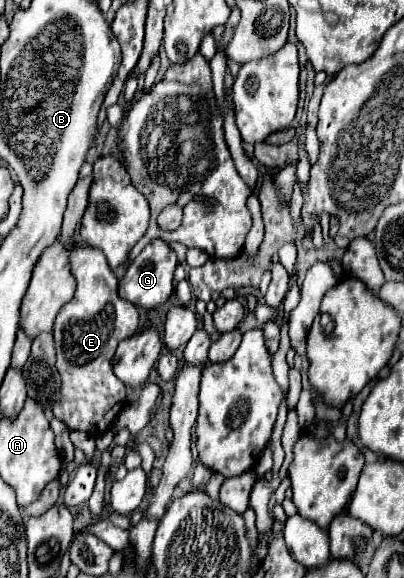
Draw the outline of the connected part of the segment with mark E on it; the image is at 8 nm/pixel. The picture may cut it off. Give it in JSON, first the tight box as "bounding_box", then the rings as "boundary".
{"bounding_box":[54,247,138,435],"boundary":[[[78,247],[70,253],[70,271],[76,279],[74,299],[64,305],[54,321],[54,347],[56,347],[56,369],[62,379],[62,399],[54,407],[54,415],[68,425],[70,431],[84,431],[88,435],[104,435],[108,427],[114,423],[116,415],[122,411],[126,403],[126,387],[112,373],[112,355],[118,343],[138,327],[138,311],[128,301],[118,297],[118,279],[110,271],[106,257],[100,249],[94,247]]]}

